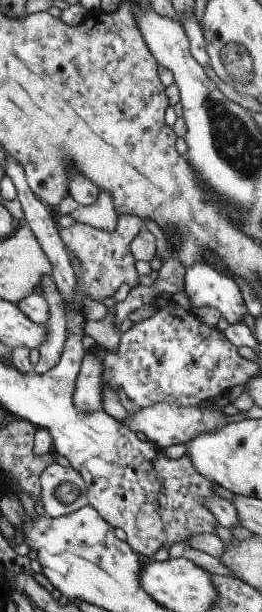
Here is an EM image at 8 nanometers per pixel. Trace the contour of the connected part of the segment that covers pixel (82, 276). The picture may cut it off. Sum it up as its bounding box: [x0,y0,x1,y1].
[58,215,144,307]

